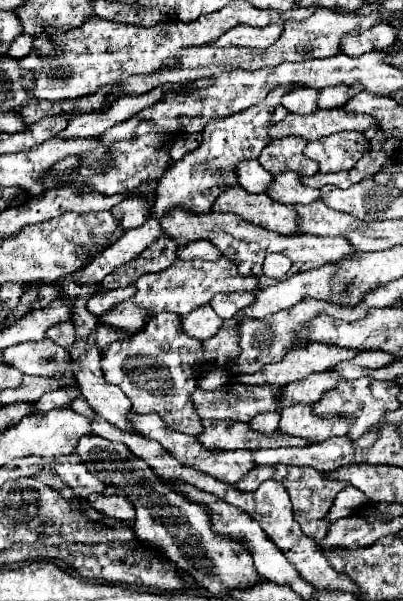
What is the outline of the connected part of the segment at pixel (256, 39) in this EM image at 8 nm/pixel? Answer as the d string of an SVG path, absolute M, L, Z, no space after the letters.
M284 22L270 24L270 26L264 26L264 28L238 26L238 28L232 28L226 34L222 34L214 42L214 46L220 46L220 48L236 46L236 48L260 48L260 50L264 50L278 40L282 26L284 26Z

